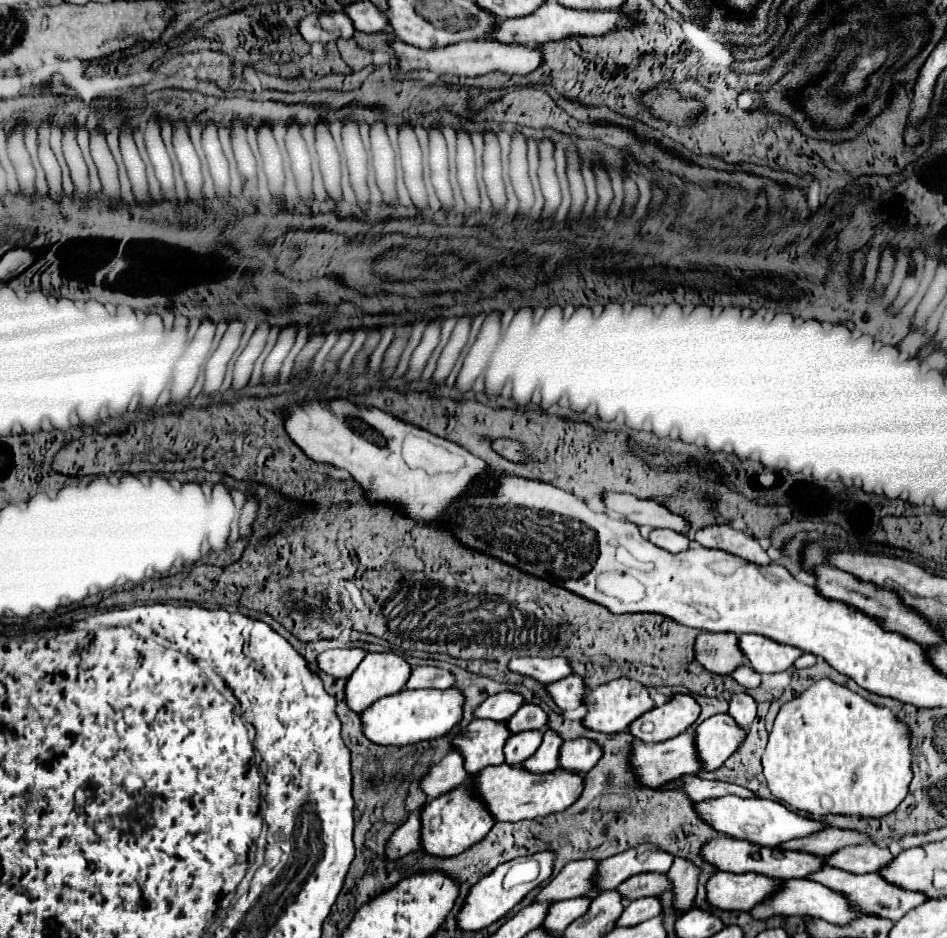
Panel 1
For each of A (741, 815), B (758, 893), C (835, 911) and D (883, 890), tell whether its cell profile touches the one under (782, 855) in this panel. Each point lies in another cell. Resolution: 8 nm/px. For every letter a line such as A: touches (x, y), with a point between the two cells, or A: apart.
A: touches (750, 842)
B: touches (750, 871)
C: touches (794, 878)
D: touches (815, 871)

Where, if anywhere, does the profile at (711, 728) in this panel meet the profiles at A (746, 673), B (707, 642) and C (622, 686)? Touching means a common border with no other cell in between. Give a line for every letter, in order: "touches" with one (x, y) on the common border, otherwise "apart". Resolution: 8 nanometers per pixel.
A: apart
B: apart
C: apart

